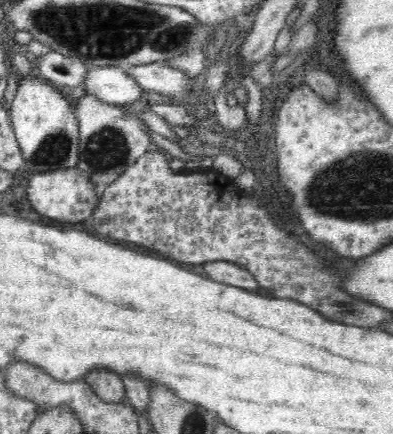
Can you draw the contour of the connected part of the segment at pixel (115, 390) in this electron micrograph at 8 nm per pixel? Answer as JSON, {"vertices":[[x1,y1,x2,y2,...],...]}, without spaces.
{"vertices":[[93,369,83,377,91,390,107,403,121,403,126,395,122,377,109,369]]}

